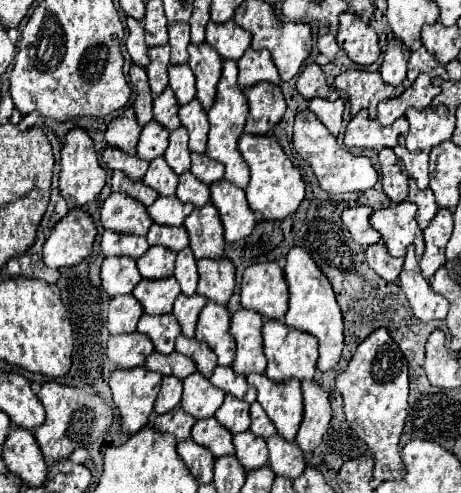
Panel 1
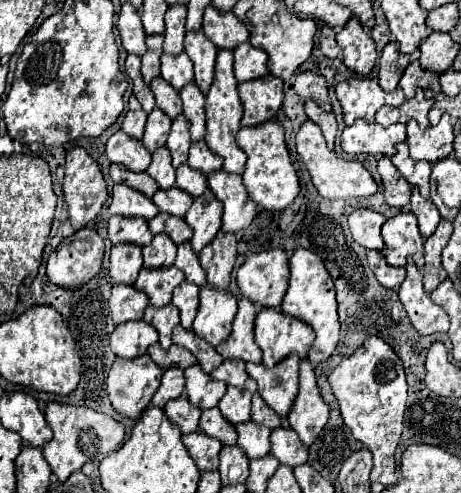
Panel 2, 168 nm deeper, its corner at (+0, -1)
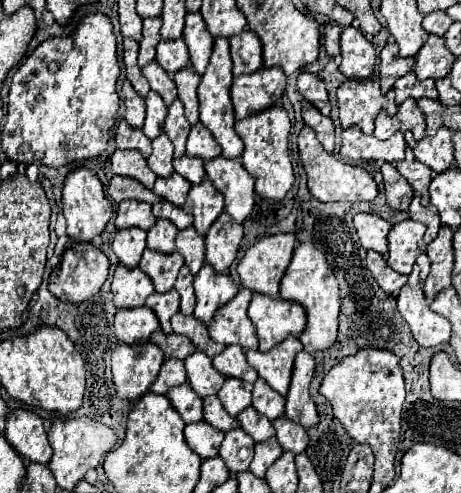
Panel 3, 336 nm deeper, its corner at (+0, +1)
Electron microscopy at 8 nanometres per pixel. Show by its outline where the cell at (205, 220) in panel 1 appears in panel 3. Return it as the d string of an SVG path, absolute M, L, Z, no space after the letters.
M204 177L202 183L192 185L186 203L182 207L186 213L194 215L194 227L198 233L206 233L214 219L224 211L222 193Z

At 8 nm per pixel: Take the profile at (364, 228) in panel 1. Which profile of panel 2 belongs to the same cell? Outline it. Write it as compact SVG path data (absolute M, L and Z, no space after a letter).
M356 209L348 217L348 225L354 241L364 249L378 249L378 251L384 249L384 241L380 237L380 227L384 221L386 217L372 209Z

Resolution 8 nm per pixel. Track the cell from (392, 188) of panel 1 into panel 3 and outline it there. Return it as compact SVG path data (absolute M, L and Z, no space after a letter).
M382 163L380 173L384 177L388 205L392 209L396 209L396 211L406 211L408 205L410 205L410 201L412 201L412 197L414 197L414 191L408 185L408 181L404 177L400 177L400 173L396 171L396 167L390 165L390 163Z

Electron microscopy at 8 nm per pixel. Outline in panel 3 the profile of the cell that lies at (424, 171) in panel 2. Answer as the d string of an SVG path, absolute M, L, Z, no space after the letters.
M406 149L406 159L396 163L396 169L410 183L410 187L416 193L420 193L424 205L428 205L428 185L432 181L432 169L428 169L428 165L424 165L424 163L416 161L412 149Z

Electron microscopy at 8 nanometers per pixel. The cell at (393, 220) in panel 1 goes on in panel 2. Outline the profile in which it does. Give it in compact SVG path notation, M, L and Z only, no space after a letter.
M400 211L388 219L382 227L382 239L386 243L382 251L386 261L390 265L406 265L406 259L414 255L422 243L416 215L412 215L412 211Z

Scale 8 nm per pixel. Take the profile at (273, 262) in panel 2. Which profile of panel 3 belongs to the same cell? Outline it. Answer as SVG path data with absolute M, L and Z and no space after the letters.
M294 233L270 235L254 243L238 263L242 285L254 293L276 297L280 289L280 279L294 253L294 245Z

